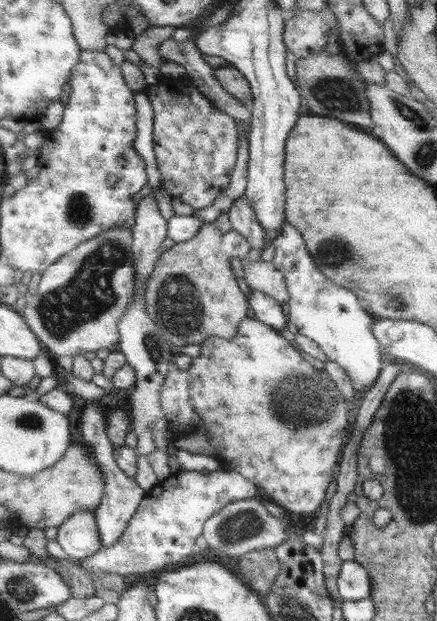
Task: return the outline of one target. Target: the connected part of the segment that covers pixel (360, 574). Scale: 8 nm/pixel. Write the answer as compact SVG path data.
M342 560L336 580L338 595L344 601L358 601L370 595L366 570L354 560Z

